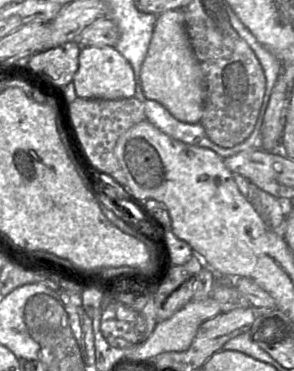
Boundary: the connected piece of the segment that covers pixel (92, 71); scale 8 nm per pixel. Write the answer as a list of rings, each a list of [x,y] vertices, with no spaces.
[[[81,47],[78,62],[78,69],[72,80],[77,97],[106,100],[134,97],[135,79],[133,69],[115,47]]]

